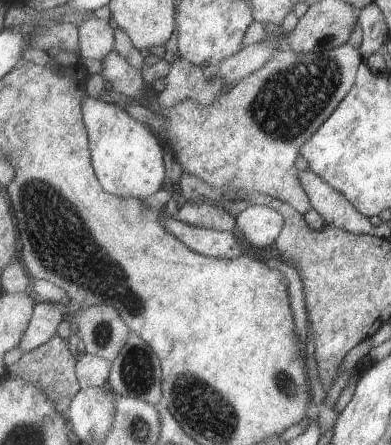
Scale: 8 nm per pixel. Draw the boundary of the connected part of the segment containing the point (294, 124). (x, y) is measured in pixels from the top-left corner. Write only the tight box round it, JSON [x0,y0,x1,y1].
[102,43,364,214]

